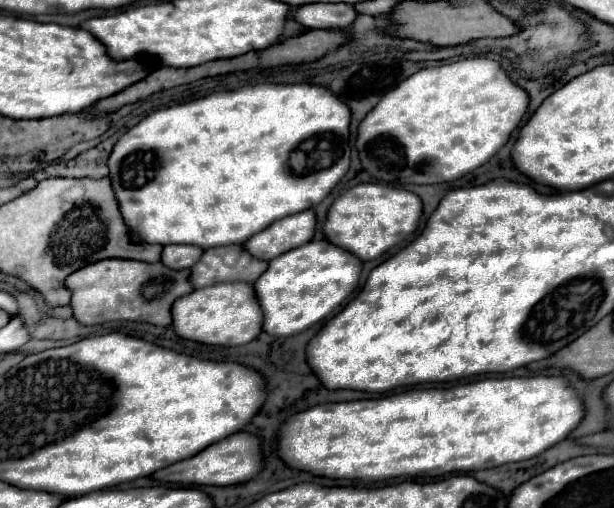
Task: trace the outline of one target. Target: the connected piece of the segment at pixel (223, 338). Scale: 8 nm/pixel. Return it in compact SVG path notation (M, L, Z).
M219 283L195 289L173 303L171 317L173 329L181 339L203 345L237 347L253 341L261 333L261 309L257 307L257 299L253 299L253 287L249 283Z

